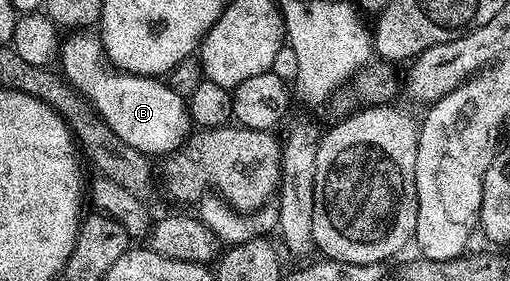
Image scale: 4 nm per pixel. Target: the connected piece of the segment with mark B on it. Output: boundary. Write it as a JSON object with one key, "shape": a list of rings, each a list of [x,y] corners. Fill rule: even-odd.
{"shape":[[[75,33],[71,40],[61,47],[62,74],[68,83],[95,108],[95,112],[103,118],[125,141],[125,145],[133,145],[142,155],[148,157],[166,157],[179,150],[192,134],[191,114],[187,112],[187,100],[182,99],[169,84],[159,77],[146,75],[129,75],[109,69],[103,45],[98,38],[87,33]]]}

